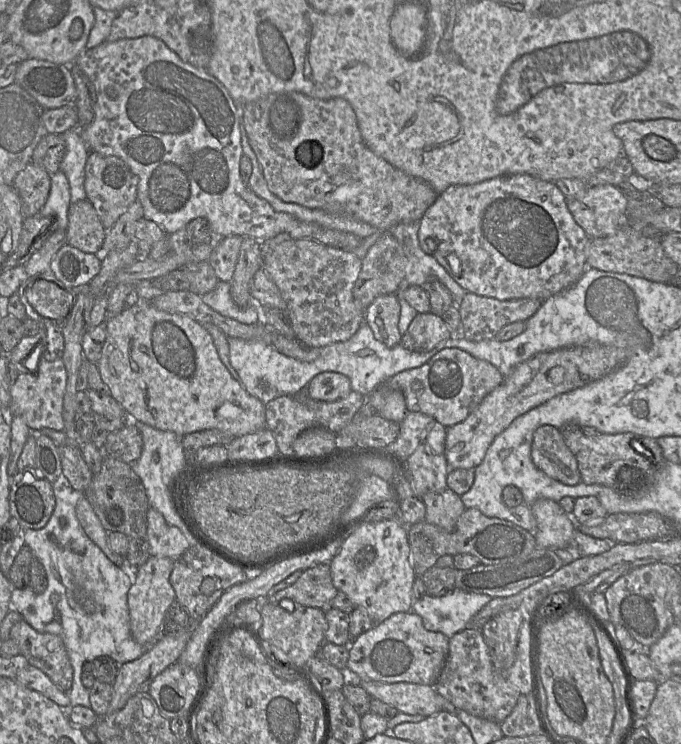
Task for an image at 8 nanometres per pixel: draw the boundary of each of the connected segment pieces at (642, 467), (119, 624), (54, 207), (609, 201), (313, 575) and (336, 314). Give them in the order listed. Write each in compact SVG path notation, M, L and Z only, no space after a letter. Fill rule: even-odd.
M569 423L561 429L565 443L576 456L582 481L601 484L628 496L639 493L651 480L656 464L662 462L663 450L657 438L625 432L608 434L579 423Z
M56 499L45 527L39 530L25 529L24 540L43 565L47 586L42 593L35 593L29 586L24 589L12 588L11 607L36 631L55 634L62 639L73 668L72 687L67 692L69 707L90 707L89 689L81 681L85 662L108 656L118 665L123 665L140 658L147 651L148 646L138 644L130 631L128 591L135 583L136 570L111 562L81 527L75 507L61 499ZM61 517L67 519L67 525L60 525ZM74 584L83 586L92 597L95 604L93 613L85 612L74 599ZM52 594L60 596L56 604L51 600Z
M61 170L51 175L50 180L49 197L38 214L43 217L51 216L55 218L58 229L66 230L68 212L71 206L69 181Z
M609 184L589 186L582 198L566 198L566 202L577 224L591 239L614 235L621 226L626 225L626 208L628 201L626 195L617 186Z
M319 564L305 570L291 586L276 593L270 591L266 602L277 604L280 600L289 598L304 606L327 609L337 593L330 564Z
M301 238L283 241L262 256L262 268L278 287L286 303L286 313L301 344L322 348L350 339L365 320L365 310L356 302L353 288L362 267L361 259L353 252L330 247L317 241Z

